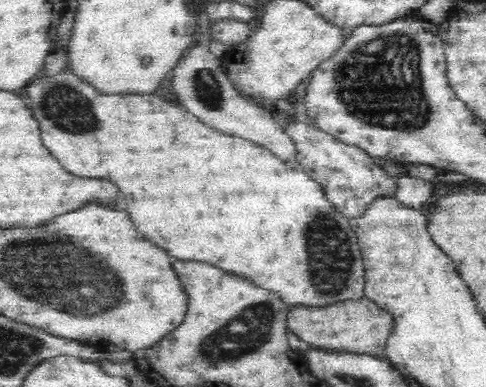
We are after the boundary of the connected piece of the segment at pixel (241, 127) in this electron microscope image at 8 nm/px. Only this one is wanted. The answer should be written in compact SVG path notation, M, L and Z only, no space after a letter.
M201 45L187 49L187 55L179 59L170 75L171 91L177 103L187 113L199 117L201 123L209 125L219 133L251 140L255 145L264 147L281 159L295 159L295 144L284 130L284 126L275 121L269 110L263 110L253 102L243 99L227 78L224 60L218 59L207 47Z

